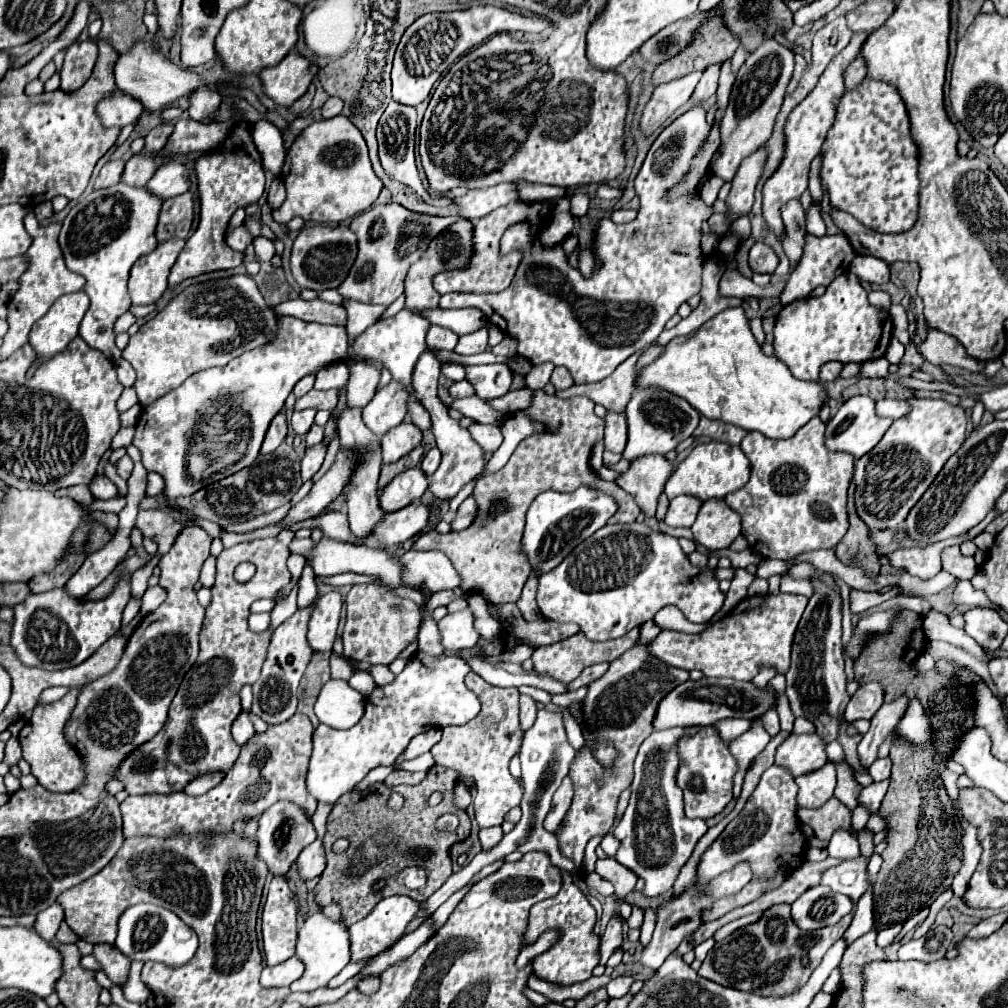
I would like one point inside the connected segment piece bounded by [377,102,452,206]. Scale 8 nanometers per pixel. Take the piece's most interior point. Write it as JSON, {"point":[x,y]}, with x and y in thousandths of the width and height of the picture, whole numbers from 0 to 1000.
{"point":[393,131]}

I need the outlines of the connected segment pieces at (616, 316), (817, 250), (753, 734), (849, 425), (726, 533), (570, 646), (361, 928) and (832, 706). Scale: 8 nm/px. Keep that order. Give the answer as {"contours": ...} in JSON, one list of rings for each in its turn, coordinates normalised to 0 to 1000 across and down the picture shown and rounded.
{"contours":[[[[695,105],[686,107],[678,115],[674,115],[668,123],[664,123],[648,141],[634,173],[630,175],[630,188],[636,198],[636,206],[632,216],[626,222],[600,222],[600,216],[592,218],[592,226],[586,238],[586,250],[590,256],[588,272],[580,276],[572,266],[568,266],[558,246],[558,242],[541,244],[535,232],[527,232],[527,224],[523,220],[507,222],[499,236],[497,236],[497,252],[505,252],[515,248],[519,258],[513,266],[513,272],[505,286],[499,290],[485,290],[485,292],[471,292],[471,290],[445,290],[438,294],[438,306],[475,306],[481,310],[483,315],[485,308],[493,310],[501,315],[501,327],[511,331],[515,337],[513,351],[523,355],[527,361],[549,359],[551,363],[561,363],[570,381],[586,381],[602,375],[618,357],[626,351],[638,347],[646,339],[652,337],[660,319],[672,310],[672,306],[682,300],[686,294],[693,290],[695,284],[695,264],[697,252],[693,246],[695,240],[695,220],[705,214],[705,206],[699,202],[684,200],[686,192],[670,198],[660,200],[660,190],[672,183],[684,167],[684,159],[703,133],[703,125],[699,121],[699,109]]],[[[799,232],[799,244],[797,244],[795,260],[793,260],[791,268],[785,270],[785,274],[783,274],[783,278],[781,278],[781,284],[779,284],[777,292],[773,294],[773,298],[777,300],[777,304],[781,304],[781,302],[785,302],[785,300],[789,300],[789,298],[795,298],[795,296],[805,294],[805,290],[807,290],[811,284],[820,284],[820,282],[824,282],[824,278],[830,276],[834,270],[840,270],[846,256],[848,256],[848,248],[846,248],[846,244],[842,242],[842,238],[840,238],[838,232],[814,234],[814,236],[805,234],[805,232]]],[[[755,712],[745,714],[745,722],[741,726],[737,726],[735,730],[727,732],[723,736],[723,744],[731,754],[731,766],[727,770],[727,791],[732,793],[736,784],[737,770],[747,754],[747,750],[751,750],[759,738],[763,736],[763,726],[757,722]]],[[[846,393],[840,399],[836,399],[832,409],[820,419],[818,442],[824,448],[840,448],[846,454],[854,454],[856,450],[860,450],[864,444],[870,442],[870,438],[876,435],[876,431],[884,423],[884,419],[886,417],[872,415],[868,411],[868,399],[862,393]]],[[[701,496],[695,500],[686,528],[691,540],[709,548],[721,544],[735,530],[735,514],[717,496]]],[[[634,621],[628,623],[628,625],[624,625],[620,631],[612,633],[612,635],[604,635],[604,637],[586,637],[586,635],[580,633],[578,627],[574,627],[574,629],[568,629],[564,633],[559,633],[555,637],[551,637],[551,639],[531,643],[531,647],[529,647],[529,659],[531,659],[531,667],[533,669],[543,669],[549,675],[564,679],[566,675],[570,675],[576,669],[576,665],[580,661],[594,659],[594,657],[608,657],[616,649],[620,649],[624,643],[630,643],[632,639],[634,639]]],[[[386,889],[386,891],[380,891],[378,895],[374,895],[372,901],[360,913],[356,913],[354,917],[344,921],[346,935],[348,935],[348,954],[358,954],[362,950],[372,948],[374,944],[380,944],[382,940],[390,938],[402,927],[402,921],[416,905],[416,899],[418,897],[414,893],[406,893],[406,889]]],[[[816,567],[813,573],[805,573],[807,591],[793,617],[785,663],[781,667],[781,692],[785,696],[785,706],[789,712],[801,712],[811,718],[811,728],[816,736],[826,736],[830,732],[832,708],[838,706],[842,688],[838,685],[840,675],[836,667],[836,641],[834,641],[834,589],[826,575],[826,569]]]]}

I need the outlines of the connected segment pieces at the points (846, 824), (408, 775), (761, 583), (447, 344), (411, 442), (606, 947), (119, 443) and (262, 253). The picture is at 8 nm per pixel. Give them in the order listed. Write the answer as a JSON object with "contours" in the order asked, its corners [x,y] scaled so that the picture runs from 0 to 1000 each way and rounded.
{"contours":[[[[830,792],[820,794],[820,798],[816,798],[814,802],[809,802],[809,804],[793,802],[791,810],[795,815],[801,815],[807,821],[809,831],[814,835],[822,835],[830,823],[846,825],[844,804]]],[[[392,764],[384,770],[384,780],[392,778],[413,779],[416,778],[424,769],[424,766],[404,766],[404,764]]],[[[749,571],[749,575],[741,583],[741,591],[759,591],[761,589],[761,581],[763,581],[763,575],[761,573]]],[[[428,323],[428,327],[424,329],[424,343],[430,343],[430,345],[449,347],[453,337],[455,337],[455,333],[451,329],[438,325],[438,323]]],[[[396,421],[394,425],[386,427],[378,435],[378,444],[380,444],[380,458],[388,460],[404,452],[410,444],[418,440],[418,427],[410,421]]],[[[608,907],[602,917],[602,925],[596,929],[596,956],[600,956],[606,944],[616,938],[616,933],[618,933],[618,911],[614,907]]],[[[120,424],[120,427],[114,432],[110,438],[110,445],[115,446],[116,444],[126,443],[131,439],[134,424]]],[[[255,234],[251,236],[251,246],[253,246],[253,252],[257,258],[269,258],[271,252],[273,252],[273,246],[271,246],[271,240],[261,236],[261,234]]]]}

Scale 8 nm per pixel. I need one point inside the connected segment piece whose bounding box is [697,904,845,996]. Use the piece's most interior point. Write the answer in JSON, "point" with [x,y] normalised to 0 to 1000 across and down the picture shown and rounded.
{"point":[765,949]}

